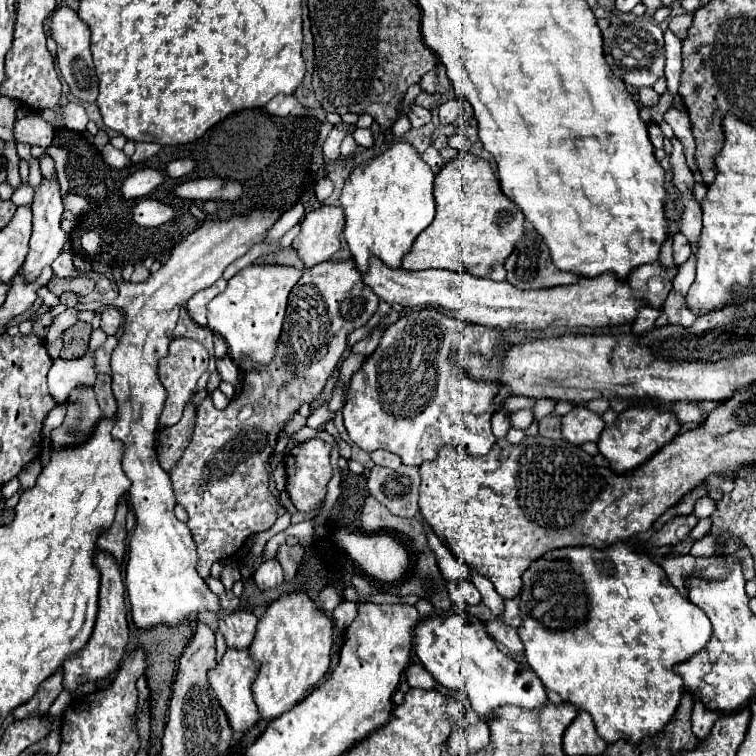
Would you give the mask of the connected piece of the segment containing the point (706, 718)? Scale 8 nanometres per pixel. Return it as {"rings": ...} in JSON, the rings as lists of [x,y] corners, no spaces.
{"rings":[[[694,702],[692,710],[692,732],[698,740],[706,738],[714,726],[714,722],[720,718],[720,714],[714,714],[714,710],[706,710],[702,702]]]}

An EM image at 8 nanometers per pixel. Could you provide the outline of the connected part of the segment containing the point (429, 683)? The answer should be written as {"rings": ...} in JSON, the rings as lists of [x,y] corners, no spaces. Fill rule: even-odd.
{"rings":[[[412,664],[408,666],[406,670],[406,680],[410,686],[416,686],[416,688],[422,688],[422,690],[434,690],[436,688],[436,680],[430,676],[430,672],[422,666],[422,664]]]}

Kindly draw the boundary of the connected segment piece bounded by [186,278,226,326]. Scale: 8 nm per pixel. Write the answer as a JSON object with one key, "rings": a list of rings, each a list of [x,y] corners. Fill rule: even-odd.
{"rings":[[[220,278],[220,280],[214,282],[210,288],[204,288],[204,290],[200,290],[200,292],[196,292],[196,294],[188,300],[186,308],[188,308],[188,312],[190,312],[190,316],[194,318],[196,324],[206,326],[206,322],[208,322],[208,318],[206,318],[206,304],[208,304],[214,296],[218,296],[224,288],[226,288],[226,280]]]}

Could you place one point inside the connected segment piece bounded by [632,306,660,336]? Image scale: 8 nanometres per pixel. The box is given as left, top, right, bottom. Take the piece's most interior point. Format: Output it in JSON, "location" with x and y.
{"location":[644,323]}

